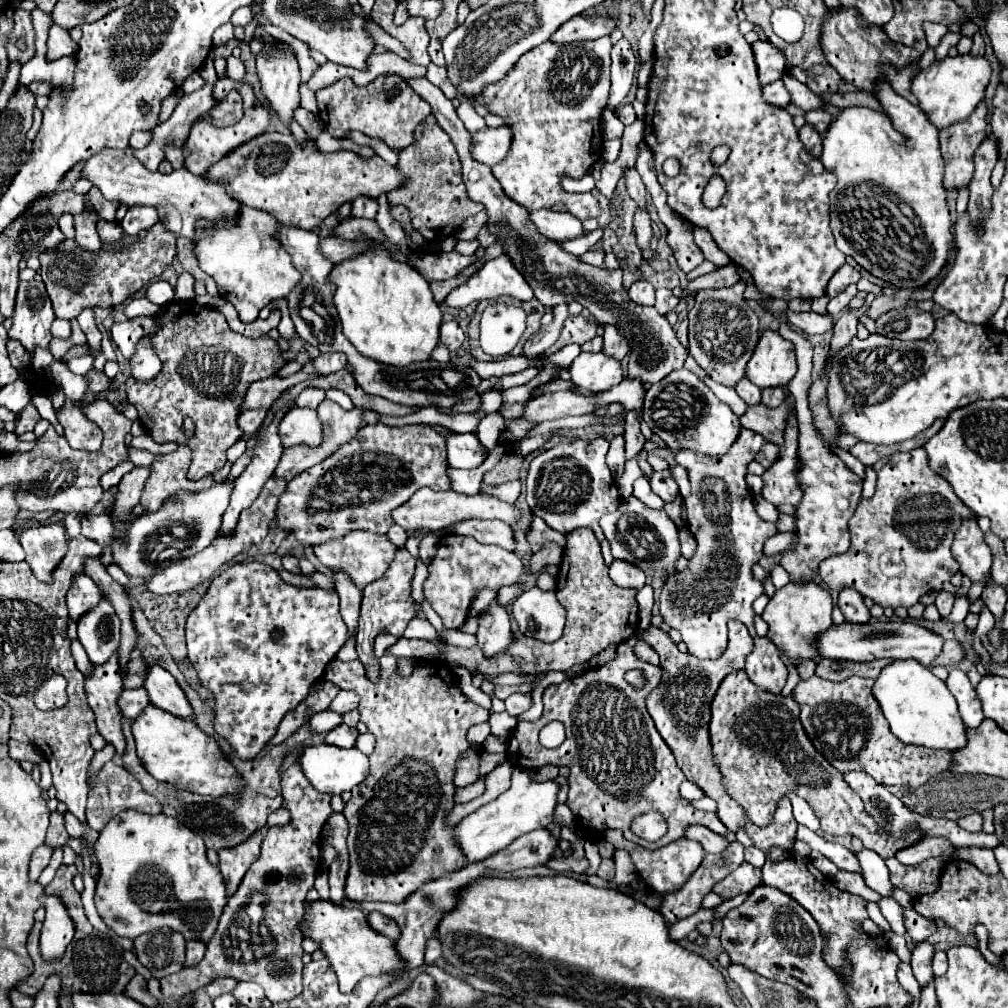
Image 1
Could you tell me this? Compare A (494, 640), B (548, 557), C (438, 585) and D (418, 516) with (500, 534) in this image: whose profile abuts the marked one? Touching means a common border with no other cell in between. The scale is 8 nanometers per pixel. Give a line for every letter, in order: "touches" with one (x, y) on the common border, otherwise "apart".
A: apart
B: apart
C: touches (483, 543)
D: touches (482, 519)

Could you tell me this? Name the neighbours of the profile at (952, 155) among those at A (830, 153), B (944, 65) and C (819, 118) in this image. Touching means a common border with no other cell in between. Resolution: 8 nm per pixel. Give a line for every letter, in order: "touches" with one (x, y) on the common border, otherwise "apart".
A: touches (943, 162)
B: touches (963, 118)
C: apart

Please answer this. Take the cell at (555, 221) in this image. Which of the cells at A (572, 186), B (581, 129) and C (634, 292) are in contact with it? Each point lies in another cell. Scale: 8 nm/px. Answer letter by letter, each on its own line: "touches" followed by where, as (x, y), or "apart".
A: apart
B: touches (575, 216)
C: apart

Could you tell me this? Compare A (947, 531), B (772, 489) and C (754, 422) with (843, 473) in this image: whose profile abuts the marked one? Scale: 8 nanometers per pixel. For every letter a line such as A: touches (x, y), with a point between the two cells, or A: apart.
A: touches (849, 540)
B: touches (797, 462)
C: touches (794, 407)

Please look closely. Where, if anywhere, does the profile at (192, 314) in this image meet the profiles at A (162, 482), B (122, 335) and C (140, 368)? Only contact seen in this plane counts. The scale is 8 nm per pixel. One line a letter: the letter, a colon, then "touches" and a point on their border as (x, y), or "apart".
A: touches (190, 463)
B: touches (158, 327)
C: touches (159, 361)

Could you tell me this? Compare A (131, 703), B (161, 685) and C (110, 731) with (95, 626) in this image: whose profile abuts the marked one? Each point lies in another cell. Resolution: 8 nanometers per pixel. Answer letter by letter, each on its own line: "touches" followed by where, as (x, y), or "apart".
A: apart
B: apart
C: touches (105, 662)

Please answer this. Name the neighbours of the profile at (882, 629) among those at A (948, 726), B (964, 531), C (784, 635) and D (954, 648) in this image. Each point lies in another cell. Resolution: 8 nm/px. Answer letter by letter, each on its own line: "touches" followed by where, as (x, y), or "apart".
A: touches (912, 658)
B: apart
C: touches (817, 638)
D: touches (939, 654)

